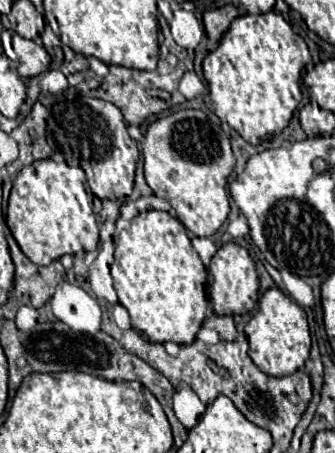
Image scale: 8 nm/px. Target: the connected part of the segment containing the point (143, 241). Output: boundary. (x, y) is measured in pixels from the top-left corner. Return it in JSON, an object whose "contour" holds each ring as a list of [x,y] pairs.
{"contour":[[[144,211],[136,215],[132,219],[132,225],[118,233],[114,263],[110,265],[110,271],[114,279],[114,289],[118,293],[118,301],[128,309],[132,327],[136,331],[142,331],[150,341],[156,343],[174,341],[178,345],[190,345],[196,339],[196,333],[202,327],[208,309],[206,297],[208,273],[202,259],[190,245],[184,225],[178,219],[174,219],[166,211]]]}

